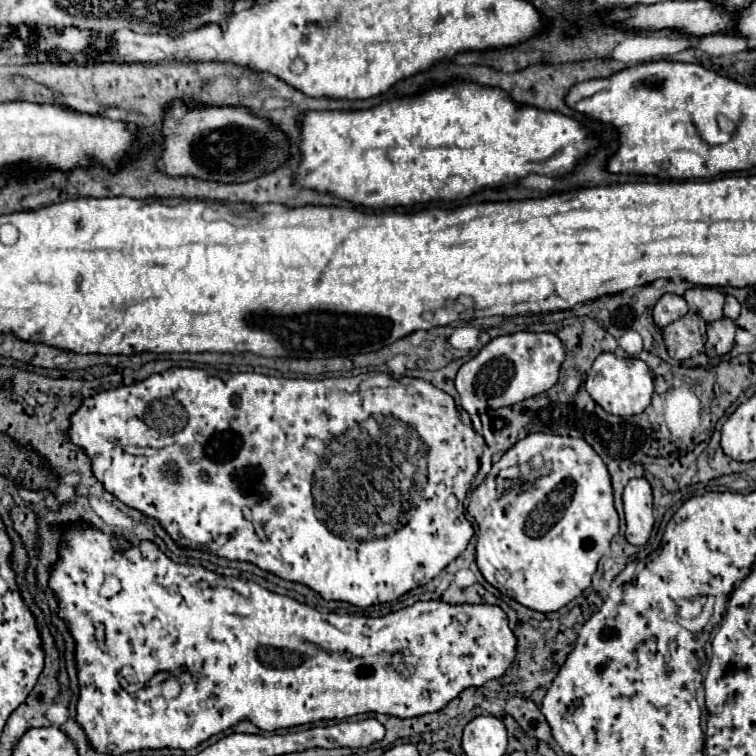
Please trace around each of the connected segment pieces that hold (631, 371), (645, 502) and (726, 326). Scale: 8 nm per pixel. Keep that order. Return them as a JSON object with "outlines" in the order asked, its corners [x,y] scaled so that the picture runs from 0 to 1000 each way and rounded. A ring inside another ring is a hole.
{"outlines":[[[[795,467],[776,496],[774,515],[784,525],[784,530],[792,533],[803,546],[832,552],[848,546],[861,533],[864,496],[856,480],[843,472],[824,475],[824,472],[813,472],[811,467]]],[[[840,634],[829,639],[824,649],[827,668],[827,710],[835,721],[853,721],[864,700],[864,657],[861,642],[853,634]]],[[[956,419],[943,427],[935,427],[935,454],[933,454],[933,470],[935,472],[956,472],[962,470],[972,456],[972,438],[975,430]]]]}

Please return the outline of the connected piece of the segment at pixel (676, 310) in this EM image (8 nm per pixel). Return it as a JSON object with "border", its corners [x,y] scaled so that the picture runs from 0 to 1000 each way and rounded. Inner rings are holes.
{"border":[[[882,388],[882,390],[877,390],[877,393],[869,398],[869,403],[864,406],[864,422],[866,422],[866,427],[869,427],[872,433],[882,433],[885,427],[890,427],[890,425],[896,425],[898,419],[903,419],[909,411],[911,411],[911,409],[909,409],[909,401],[903,398],[903,393]]]}

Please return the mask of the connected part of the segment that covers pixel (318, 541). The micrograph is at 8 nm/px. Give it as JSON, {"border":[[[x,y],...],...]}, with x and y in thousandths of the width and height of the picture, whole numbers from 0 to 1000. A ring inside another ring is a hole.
{"border":[[[226,485],[218,493],[194,499],[187,507],[157,512],[112,528],[102,546],[94,552],[91,578],[120,604],[126,631],[147,655],[152,655],[165,668],[197,684],[205,684],[231,716],[242,710],[250,716],[250,724],[274,726],[298,739],[337,745],[340,750],[364,758],[377,769],[390,769],[411,776],[430,795],[459,795],[472,803],[522,795],[533,784],[549,779],[552,774],[562,774],[575,761],[581,761],[597,742],[602,742],[612,731],[626,710],[626,697],[612,681],[612,660],[623,644],[628,626],[634,623],[634,602],[639,599],[642,583],[626,570],[626,565],[612,562],[599,525],[560,501],[517,501],[512,496],[485,493],[472,499],[414,504],[356,499],[337,492],[307,495],[302,491],[295,491],[295,499],[291,499],[288,491],[278,485]],[[499,499],[507,499],[507,507],[499,507]]]}

